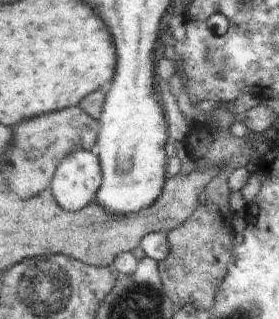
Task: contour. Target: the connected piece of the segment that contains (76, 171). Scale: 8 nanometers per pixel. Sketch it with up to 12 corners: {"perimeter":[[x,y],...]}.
{"perimeter":[[75,150],[50,183],[57,203],[78,212],[102,184],[92,150]]}

